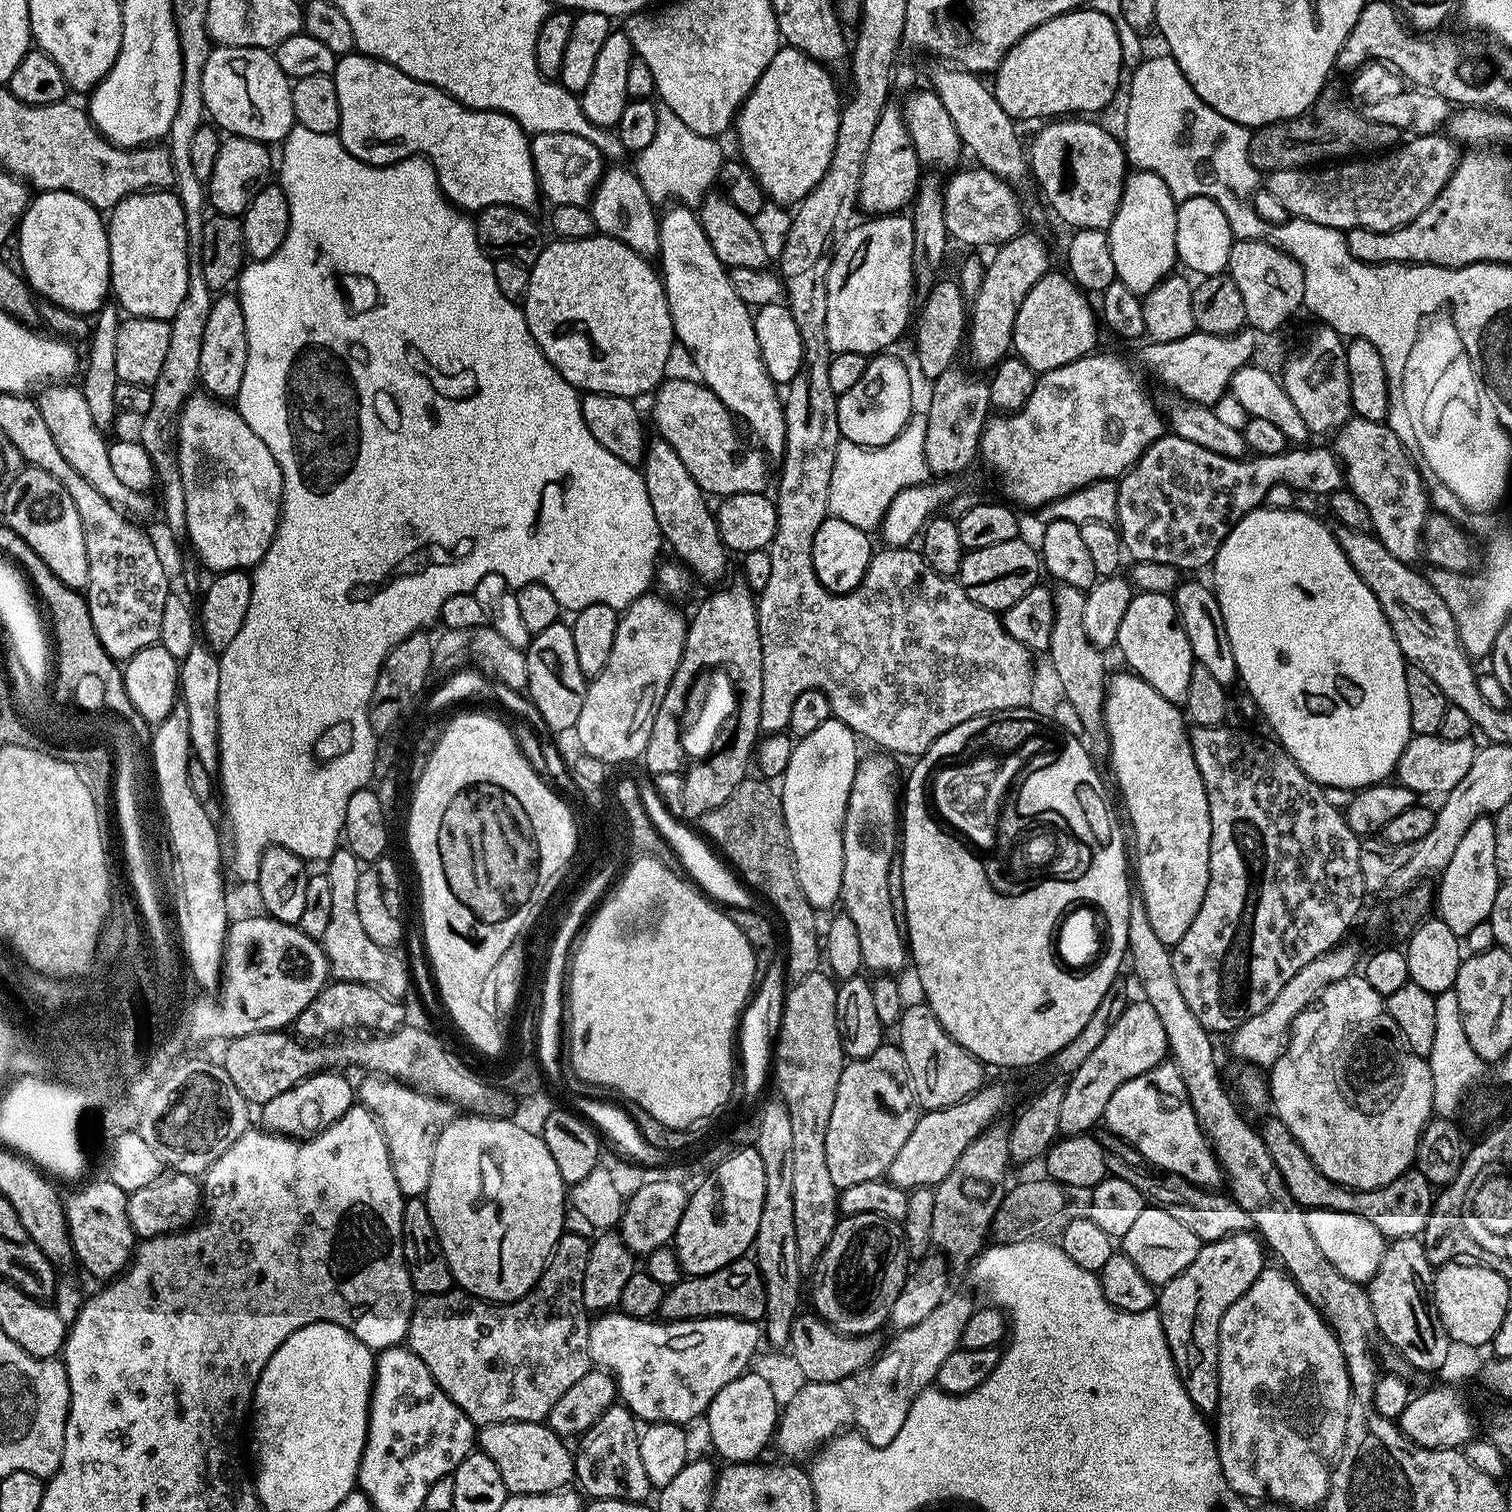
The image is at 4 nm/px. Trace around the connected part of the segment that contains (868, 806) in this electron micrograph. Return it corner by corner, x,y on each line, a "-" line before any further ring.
876,754
880,756
868,756
859,761
854,774
854,786
850,786
850,798
846,806
846,818
844,819
844,837
842,838
842,854
844,861
842,862
842,890
840,891
840,900
842,901
843,911
848,913
850,919
854,922
855,929
858,930
858,943
862,946
862,958
864,959
864,968
867,971
876,973
872,974
896,974
903,964
906,964
906,937
898,932
897,923
894,922
893,907
890,904
889,895
889,867
892,859
898,856
898,841
902,836
902,808
898,803
898,788
896,792
896,764
897,761
888,754

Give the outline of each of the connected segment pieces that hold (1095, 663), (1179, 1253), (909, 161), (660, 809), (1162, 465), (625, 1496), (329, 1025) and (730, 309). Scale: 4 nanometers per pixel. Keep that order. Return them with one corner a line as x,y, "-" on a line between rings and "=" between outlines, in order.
1057,583
1051,589
1052,594
1052,634
1047,655
1052,655
1052,668
1056,671
1056,680
1064,691
1067,707
1078,718
1082,718
1084,736
1105,735
1104,697
1106,695
1106,671
1104,672
1105,653
1086,638
1086,626
1082,626
1082,610
1086,610
1085,589
1069,584
=
1146,1206
1122,1237
1122,1250
1128,1255
1130,1262
1134,1262
1134,1266
1142,1270
1142,1275
1151,1284
1163,1286
1182,1274
1182,1270
1190,1266
1190,1262
1194,1262
1201,1243
1194,1230
1190,1230
1190,1226
1182,1226
1174,1213
1166,1208
=
889,102
878,118
878,126
874,126
870,151
866,153
866,162
862,162
862,182
856,199
859,211
868,212
864,214
875,218
907,209
916,198
916,189
920,187
921,179
922,165
906,130
901,105
=
648,780
638,782
642,794
642,804
650,816
651,824
657,828
667,844
679,856
685,875
706,895
719,905
729,909
753,909
755,895
741,882
739,877
727,866
727,863
715,852
715,849
701,836
684,826
674,818
666,808
657,788
=
1171,434
1161,436
1140,455
1140,461
1124,473
1117,485
1119,492
1115,521
1125,553
1132,556
1133,561
1142,563
1162,562
1163,565
1181,570
1207,569
1215,560
1216,551
1220,549
1232,527
1243,516
1264,504
1266,490
1270,490
1270,486
1289,484
1297,493
1309,492
1310,495
1321,498
1327,498
1345,487
1344,466
1335,451
1331,447
1312,447
1292,446
1282,454
1253,455
1251,458
1235,460
1214,454
1214,450
1194,446
1194,442
1186,442
1186,438
=
613,1406
607,1408
579,1437
580,1449
575,1449
576,1479
585,1493
589,1492
592,1500
635,1500
647,1501
653,1495
654,1487
647,1477
639,1450
641,1433
638,1421
627,1408
=
345,980
329,982
324,985
318,998
314,998
314,1002
310,1002
310,1006
306,1006
302,1014
298,1014
294,1032
299,1039
305,1042
324,1042
329,1038
339,1037
341,1034
355,1033
357,1031
355,1028
368,1028
364,1030
375,1030
380,1034
394,1032
405,1023
404,1008
400,1004
403,1003
399,999
380,992
374,986
366,986
362,982
346,982
=
672,206
668,213
659,217
660,222
660,254
658,272
664,281
664,293
670,306
672,331
675,339
692,355
696,363
699,379
728,407
733,417
745,420
752,427
752,432
761,440
763,451
769,457
783,457
786,446
786,418
784,417
784,401
778,386
770,378
766,366
760,357
756,321
749,305
738,298
734,286
728,277
729,269
714,254
714,246
706,238
700,225
700,217
691,207

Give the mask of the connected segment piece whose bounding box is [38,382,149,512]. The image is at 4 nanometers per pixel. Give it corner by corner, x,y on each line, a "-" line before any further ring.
56,382
45,387
39,393
41,396
38,396
40,413
46,421
46,427
50,429
50,438
54,438
54,446
58,446
62,458
66,458
66,462
70,462
70,466
74,466
74,470
82,474
82,478
86,478
86,482
90,482
90,486
94,486
94,490
102,494
102,498
125,509
142,511
147,506
149,497
131,492
126,486
122,486
122,482
118,482
118,478
114,478
114,470
110,470
105,433
94,426
94,418
90,418
90,409
86,407
83,391
79,387
71,388
72,386
68,382

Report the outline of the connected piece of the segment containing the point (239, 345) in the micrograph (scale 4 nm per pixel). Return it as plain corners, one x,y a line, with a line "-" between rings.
220,294
210,306
210,318
206,322
206,334
202,337
202,358
200,359
199,387
207,395
221,401
235,401
242,386
242,374
246,374
248,339
246,318
242,318
239,295

